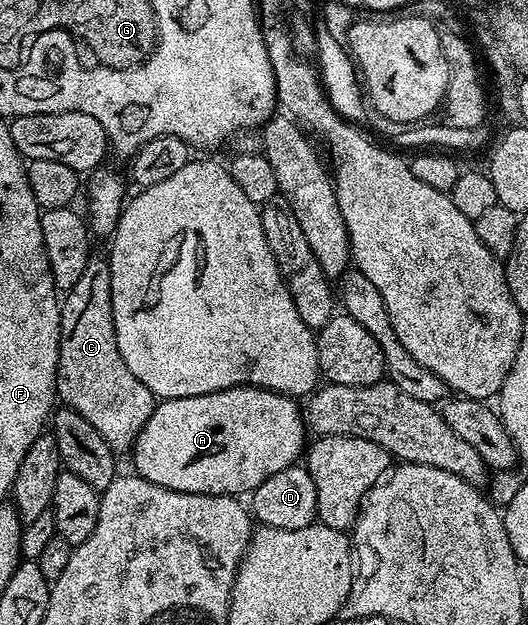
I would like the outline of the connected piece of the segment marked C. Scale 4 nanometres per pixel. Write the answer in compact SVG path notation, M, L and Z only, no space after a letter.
M89 258L82 277L78 277L78 285L63 296L56 389L59 398L86 417L86 421L102 433L106 445L110 445L116 453L131 452L138 433L142 433L157 405L158 400L152 390L142 385L130 369L126 369L126 361L122 361L122 353L118 353L107 258Z

